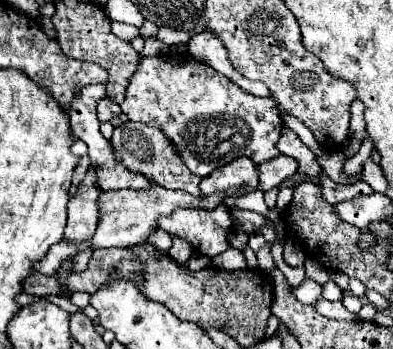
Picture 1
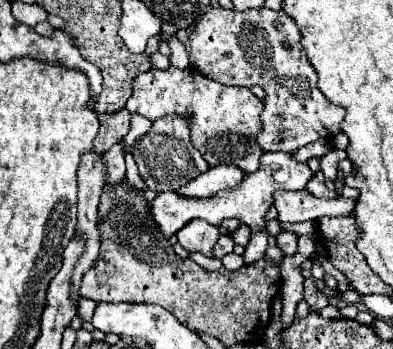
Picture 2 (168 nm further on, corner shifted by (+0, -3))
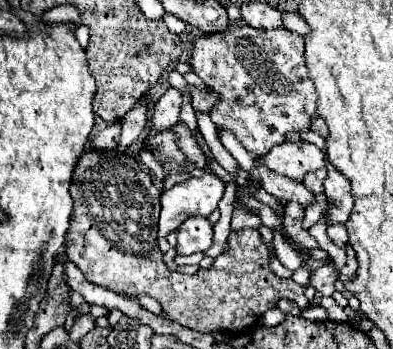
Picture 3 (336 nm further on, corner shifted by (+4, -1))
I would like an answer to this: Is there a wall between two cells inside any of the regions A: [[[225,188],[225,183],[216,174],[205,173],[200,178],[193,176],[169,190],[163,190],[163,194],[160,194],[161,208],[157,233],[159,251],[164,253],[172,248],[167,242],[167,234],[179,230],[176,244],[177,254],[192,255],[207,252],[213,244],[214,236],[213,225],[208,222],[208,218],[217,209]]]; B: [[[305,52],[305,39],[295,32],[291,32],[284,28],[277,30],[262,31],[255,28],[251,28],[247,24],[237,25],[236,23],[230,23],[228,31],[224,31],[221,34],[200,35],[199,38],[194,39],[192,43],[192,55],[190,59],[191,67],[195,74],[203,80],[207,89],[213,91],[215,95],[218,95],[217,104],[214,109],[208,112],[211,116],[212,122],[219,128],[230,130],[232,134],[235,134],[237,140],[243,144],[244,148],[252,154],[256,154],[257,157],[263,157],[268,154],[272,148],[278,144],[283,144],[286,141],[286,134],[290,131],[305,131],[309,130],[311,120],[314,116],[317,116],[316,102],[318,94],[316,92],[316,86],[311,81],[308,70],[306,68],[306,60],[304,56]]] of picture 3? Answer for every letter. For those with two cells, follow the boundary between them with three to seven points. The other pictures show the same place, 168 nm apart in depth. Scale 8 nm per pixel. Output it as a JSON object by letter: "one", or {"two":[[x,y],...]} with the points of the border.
{"A":{"two":[[207,218],[200,215],[189,217],[178,229]]},"B":"one"}

